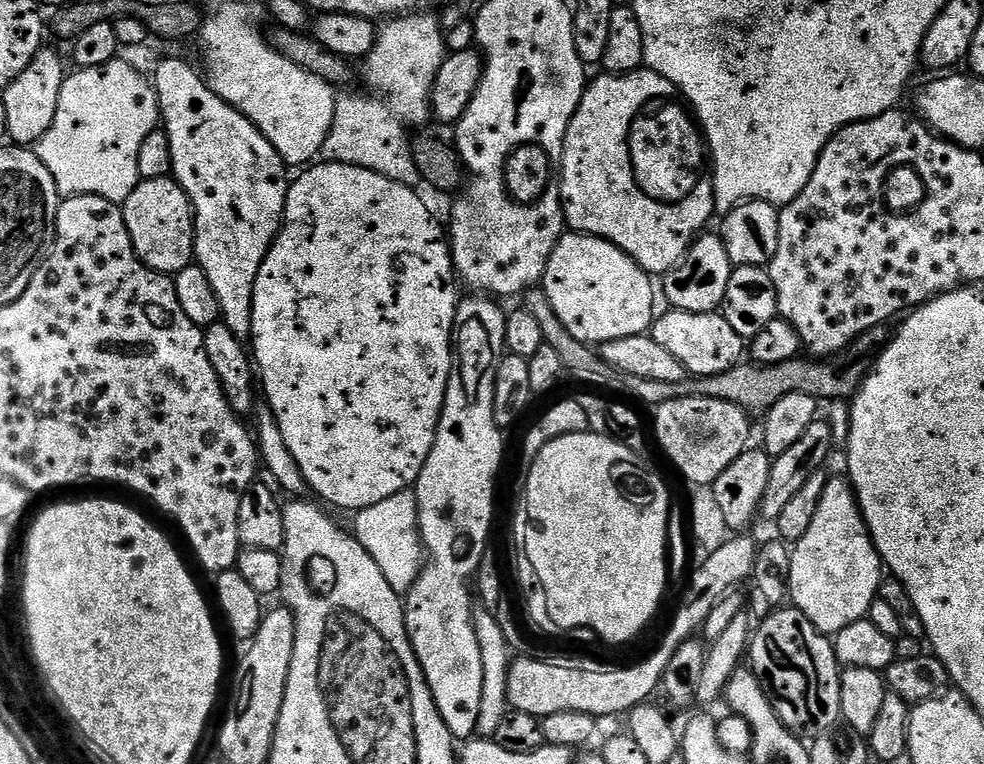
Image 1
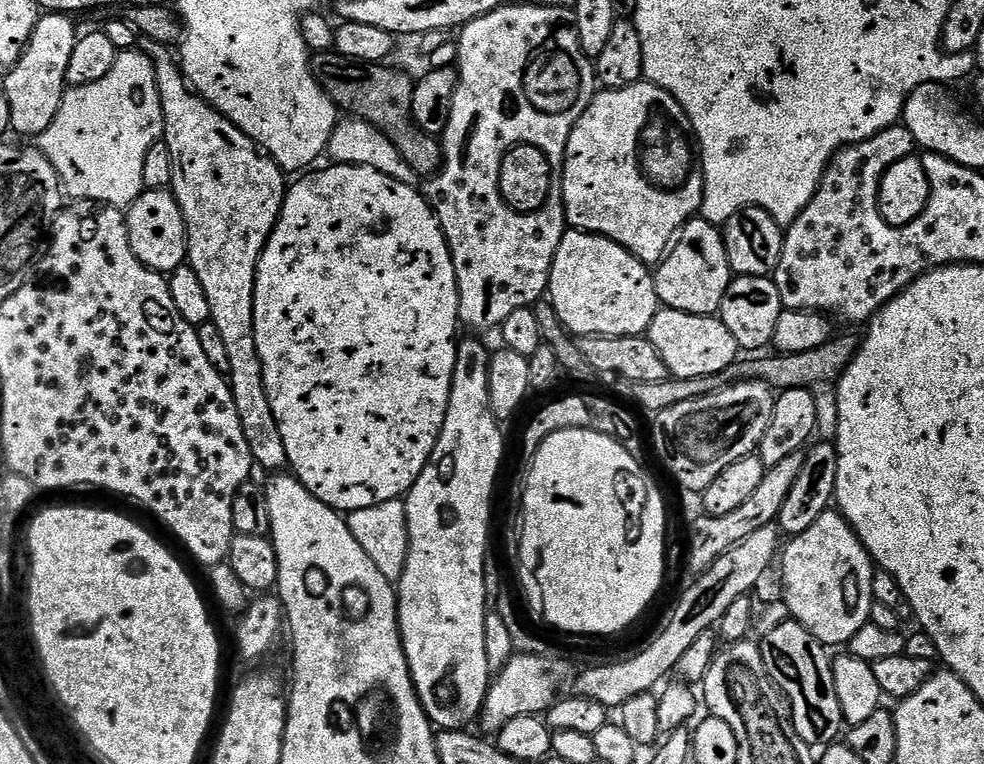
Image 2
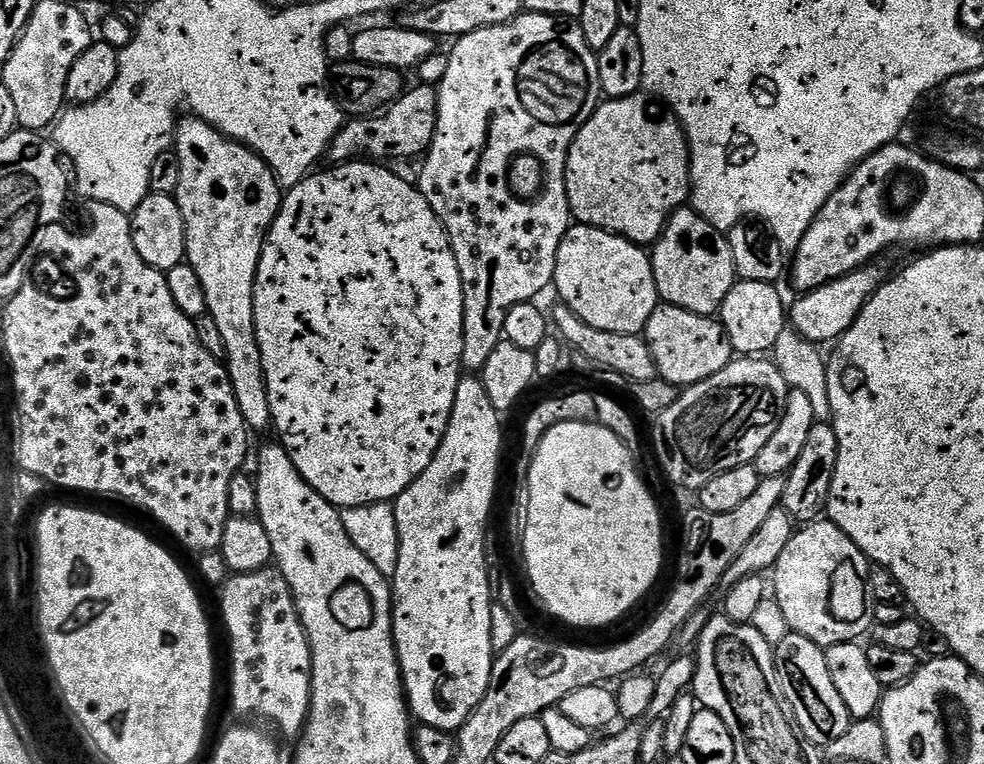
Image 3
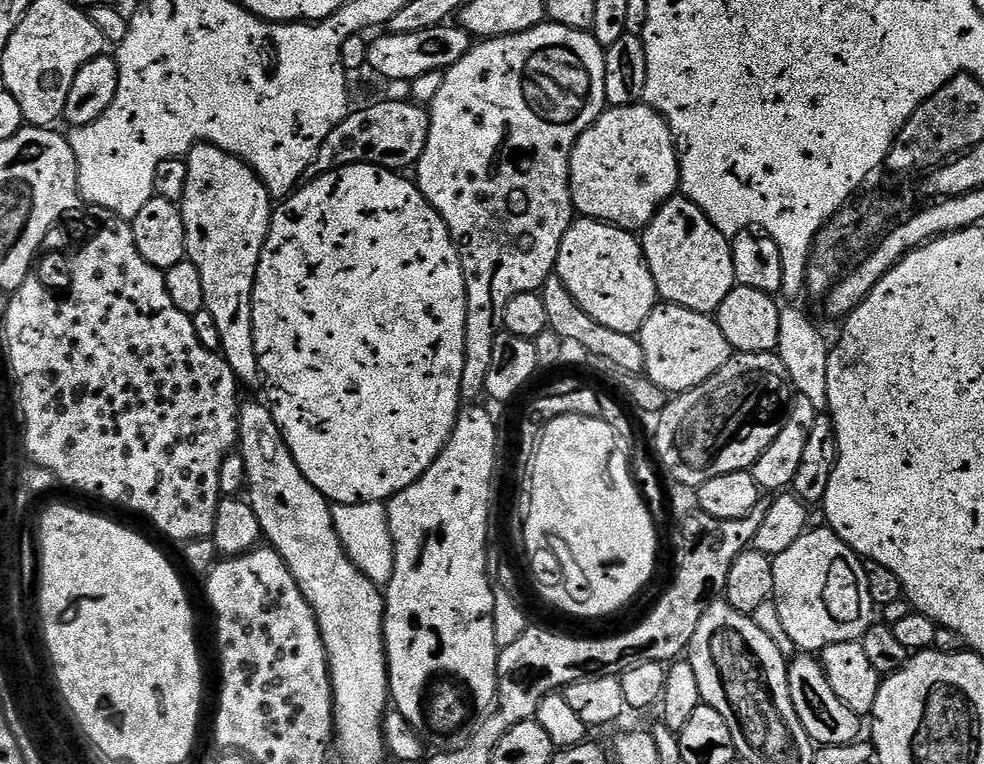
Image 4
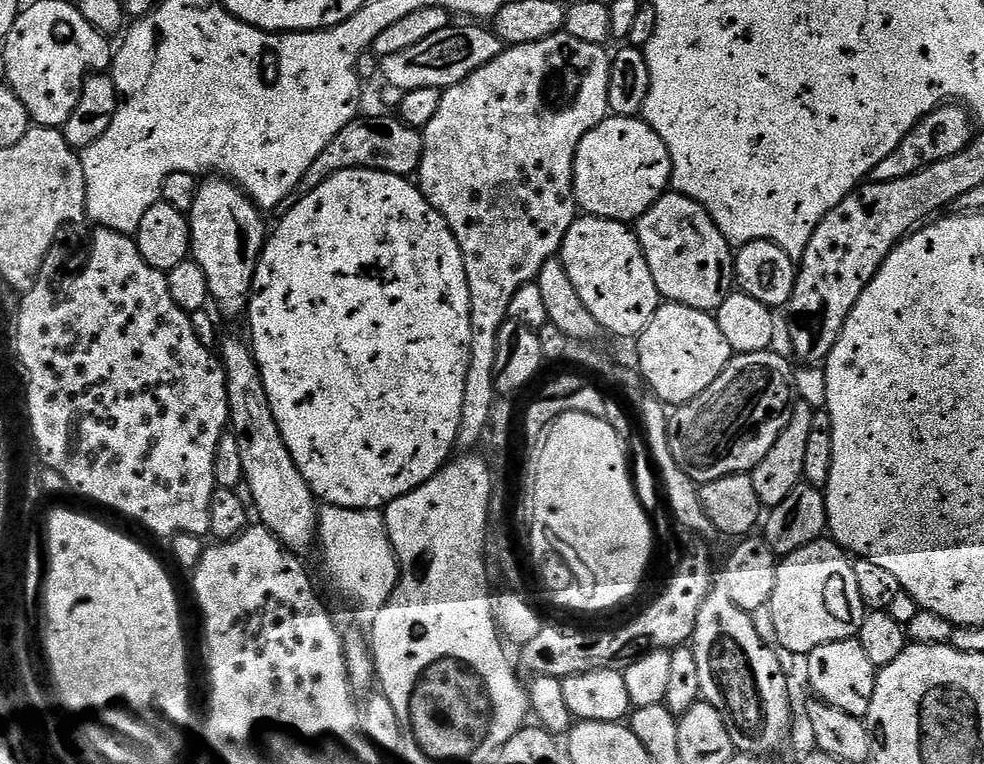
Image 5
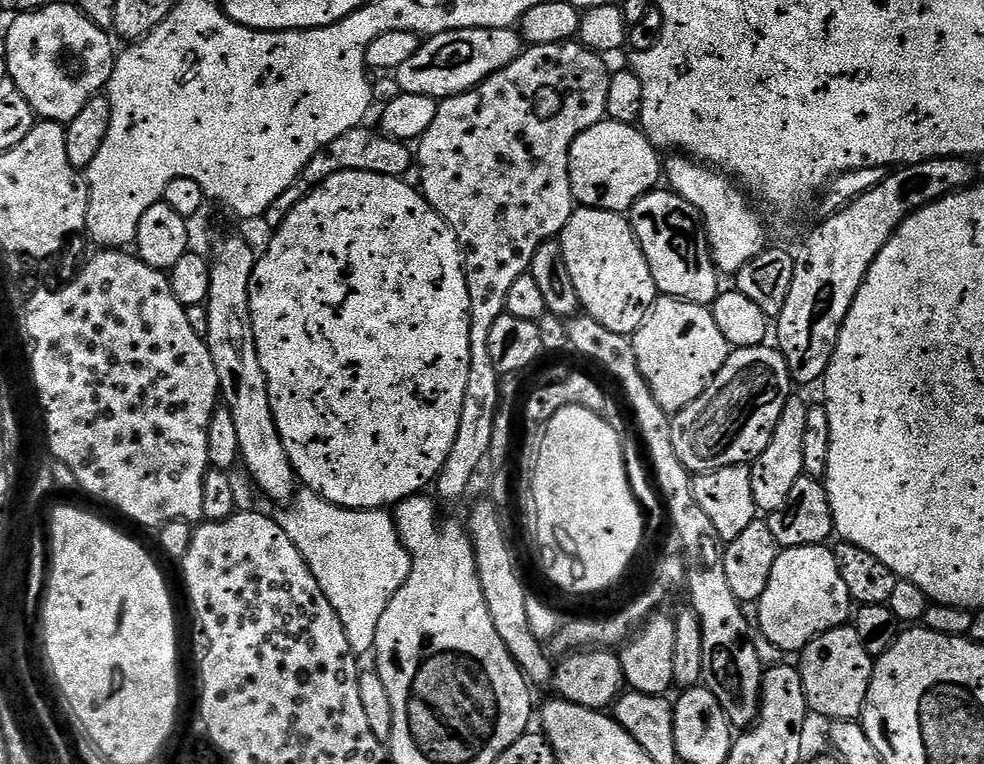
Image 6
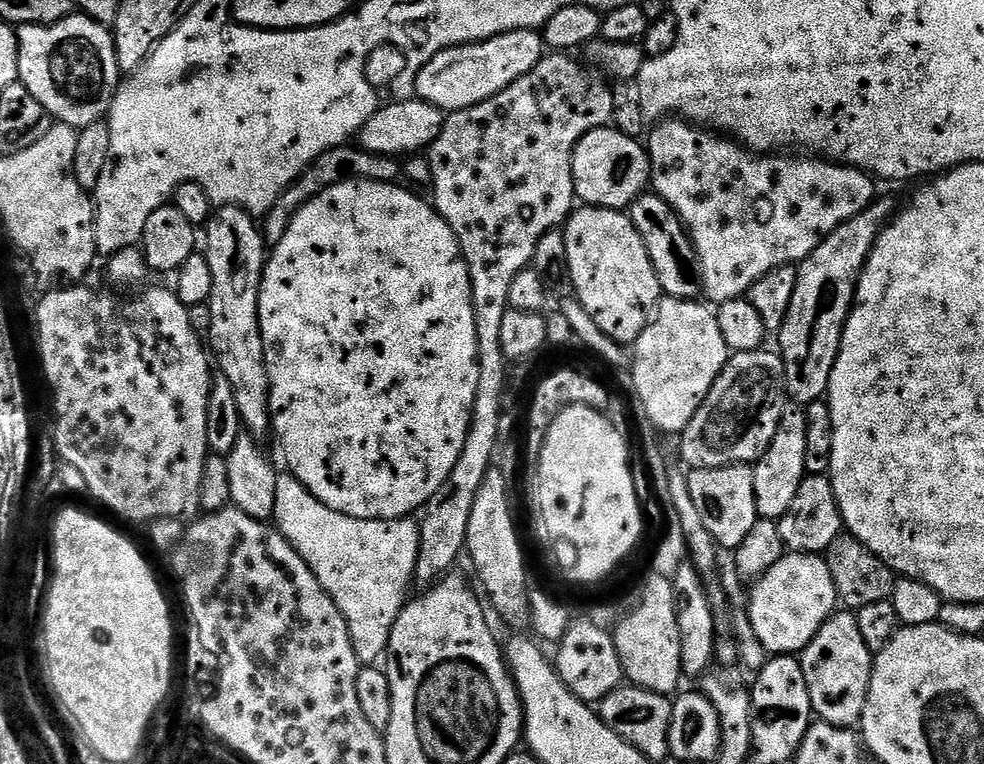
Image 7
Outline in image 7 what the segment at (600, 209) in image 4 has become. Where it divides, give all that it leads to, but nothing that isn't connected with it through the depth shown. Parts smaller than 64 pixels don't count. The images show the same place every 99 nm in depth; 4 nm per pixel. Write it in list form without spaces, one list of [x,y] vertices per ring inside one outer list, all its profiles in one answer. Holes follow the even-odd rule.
[[[614,126],[588,132],[572,151],[574,190],[577,201],[584,206],[627,209],[639,196],[645,195],[651,174],[645,145],[637,137],[622,134]]]

